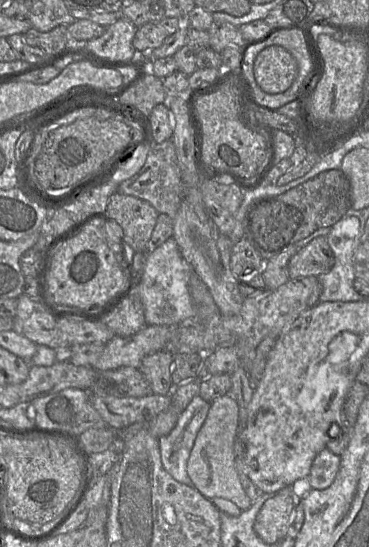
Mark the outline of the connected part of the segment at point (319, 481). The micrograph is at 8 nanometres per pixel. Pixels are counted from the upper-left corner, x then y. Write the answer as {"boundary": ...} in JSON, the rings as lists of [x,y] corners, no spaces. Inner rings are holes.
{"boundary":[[[323,449],[314,459],[310,473],[304,482],[303,491],[306,489],[324,490],[336,478],[340,468],[341,458],[329,449]]]}

